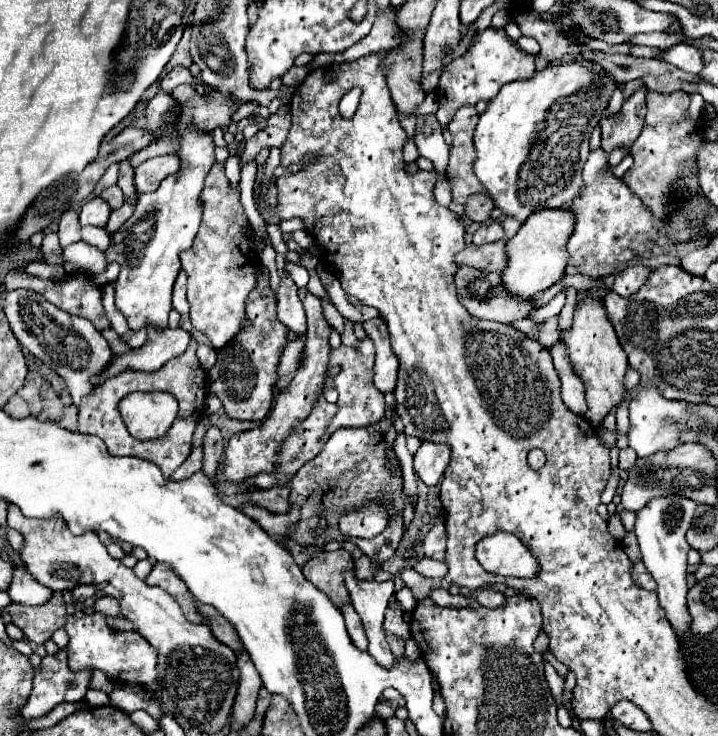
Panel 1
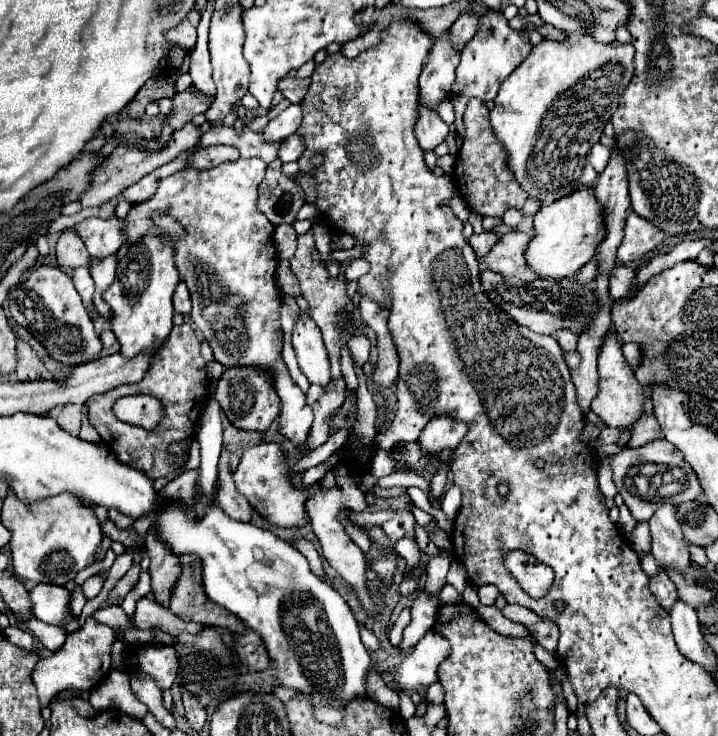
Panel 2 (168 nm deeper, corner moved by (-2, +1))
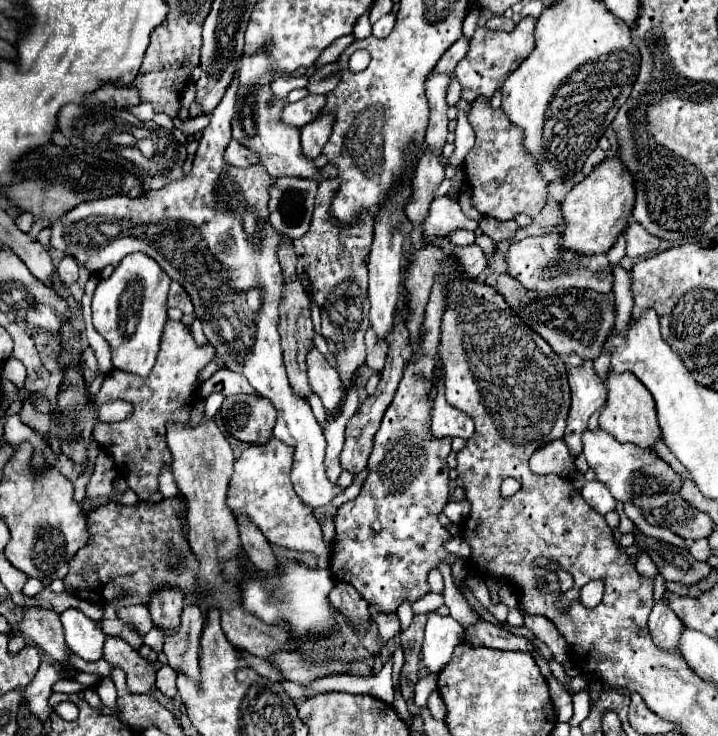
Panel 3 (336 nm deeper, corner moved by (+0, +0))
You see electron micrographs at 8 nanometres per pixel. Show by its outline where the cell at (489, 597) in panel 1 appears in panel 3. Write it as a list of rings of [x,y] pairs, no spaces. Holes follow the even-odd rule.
[[[524,615],[524,625],[530,627],[536,633],[536,637],[550,647],[550,651],[558,663],[568,661],[568,645],[564,647],[566,641],[556,631],[556,625],[550,619],[546,619],[542,615]]]

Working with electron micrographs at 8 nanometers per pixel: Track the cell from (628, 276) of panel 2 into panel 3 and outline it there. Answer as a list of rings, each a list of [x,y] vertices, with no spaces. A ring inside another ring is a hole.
[[[546,233],[540,237],[526,237],[510,245],[506,255],[508,275],[518,279],[532,291],[564,291],[564,289],[594,289],[598,293],[610,293],[614,285],[612,267],[606,255],[578,255],[566,251],[560,245],[560,233]]]

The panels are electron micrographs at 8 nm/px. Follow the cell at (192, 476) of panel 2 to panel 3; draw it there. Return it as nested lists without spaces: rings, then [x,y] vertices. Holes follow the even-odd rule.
[[[162,589],[162,591],[156,591],[150,599],[150,615],[152,615],[152,621],[158,629],[166,631],[168,635],[176,633],[178,627],[180,627],[180,615],[182,615],[182,609],[184,609],[184,593],[178,591],[178,589]]]

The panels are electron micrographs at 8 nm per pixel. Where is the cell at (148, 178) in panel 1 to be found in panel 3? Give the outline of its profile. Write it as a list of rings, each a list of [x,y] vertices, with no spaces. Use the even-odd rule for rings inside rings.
[[[232,139],[226,149],[226,161],[234,167],[248,167],[260,163],[258,155],[254,155],[254,151],[250,151],[248,147],[242,147],[236,139]]]

